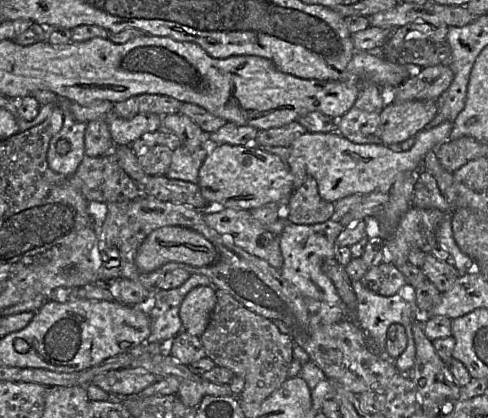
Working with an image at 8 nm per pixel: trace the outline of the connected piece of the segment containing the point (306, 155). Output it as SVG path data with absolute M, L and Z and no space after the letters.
M448 121L421 130L415 137L415 143L408 151L393 151L385 144L356 144L344 138L337 131L328 133L306 132L297 137L290 146L291 152L305 164L307 174L314 177L319 195L328 202L352 194L386 192L391 189L396 178L403 172L420 168L425 155L449 140L453 123Z

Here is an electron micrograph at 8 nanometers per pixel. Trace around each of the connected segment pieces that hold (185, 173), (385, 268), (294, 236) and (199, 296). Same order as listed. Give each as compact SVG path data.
M203 145L193 151L179 147L172 151L172 161L165 174L168 178L198 183L201 165L210 151L209 145Z
M388 261L369 267L360 281L369 290L383 296L392 296L407 284L405 276Z
M331 219L312 225L287 223L280 239L283 265L279 270L281 275L304 296L341 309L344 309L344 303L334 283L323 273L321 266L326 259L334 258L335 240L343 229L344 227L339 222Z
M198 286L187 293L179 310L182 330L193 336L202 335L216 305L215 291L213 286Z

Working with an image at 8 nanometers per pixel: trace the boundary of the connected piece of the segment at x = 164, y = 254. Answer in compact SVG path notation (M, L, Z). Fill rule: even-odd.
M164 226L153 230L139 245L135 264L142 272L152 272L168 262L181 262L195 267L215 264L220 258L216 247L200 233L182 226Z

